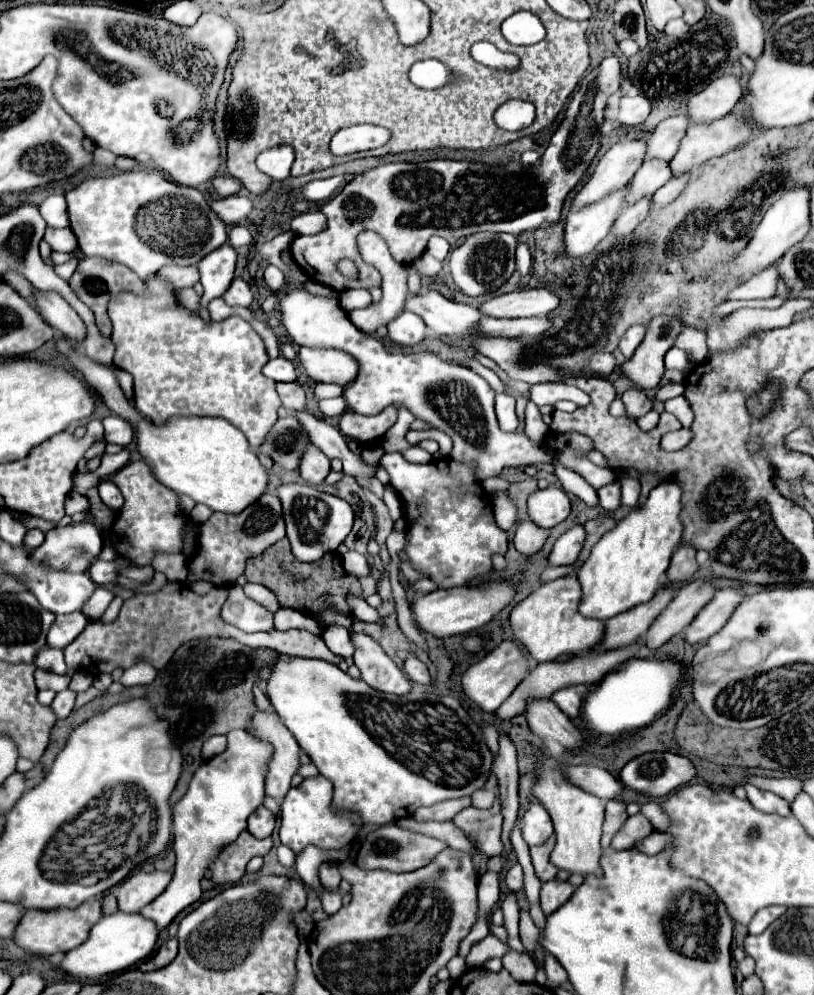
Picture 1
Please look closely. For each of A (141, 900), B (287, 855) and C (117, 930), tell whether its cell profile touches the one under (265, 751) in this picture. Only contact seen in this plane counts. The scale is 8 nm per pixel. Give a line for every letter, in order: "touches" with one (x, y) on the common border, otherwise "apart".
A: touches (158, 895)
B: apart
C: touches (150, 919)

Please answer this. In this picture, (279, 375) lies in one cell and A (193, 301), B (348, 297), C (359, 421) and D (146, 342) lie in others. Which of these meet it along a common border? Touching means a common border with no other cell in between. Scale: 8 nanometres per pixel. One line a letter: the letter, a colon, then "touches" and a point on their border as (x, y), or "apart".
A: apart
B: apart
C: apart
D: touches (266, 375)

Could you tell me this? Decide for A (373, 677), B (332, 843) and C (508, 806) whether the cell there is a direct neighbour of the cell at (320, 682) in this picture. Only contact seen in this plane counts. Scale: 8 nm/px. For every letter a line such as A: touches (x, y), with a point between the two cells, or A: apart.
A: touches (384, 691)
B: touches (332, 799)
C: touches (492, 765)

